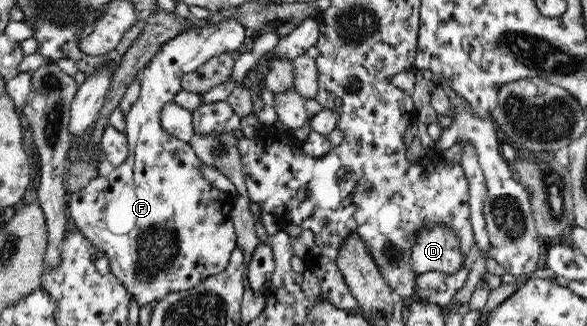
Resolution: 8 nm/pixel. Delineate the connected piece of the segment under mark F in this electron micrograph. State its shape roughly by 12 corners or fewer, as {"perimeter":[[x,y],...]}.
{"perimeter":[[168,38],[125,113],[127,162],[68,202],[141,309],[228,265],[234,199],[162,127],[181,78],[249,42]]}

